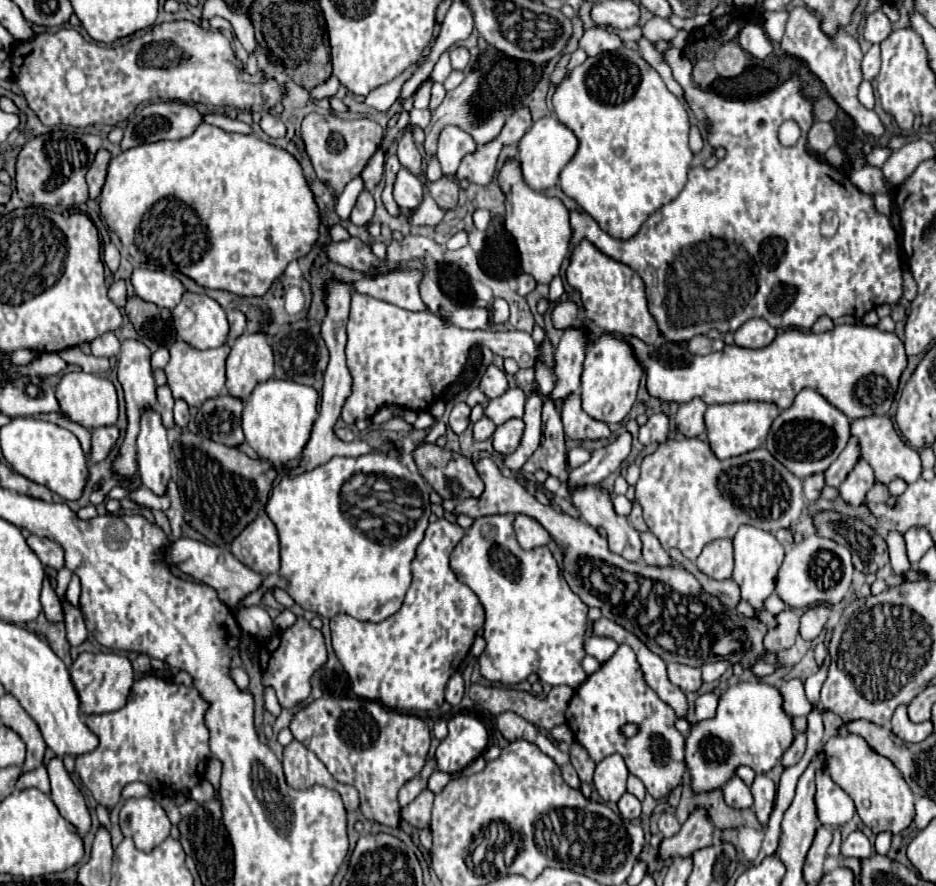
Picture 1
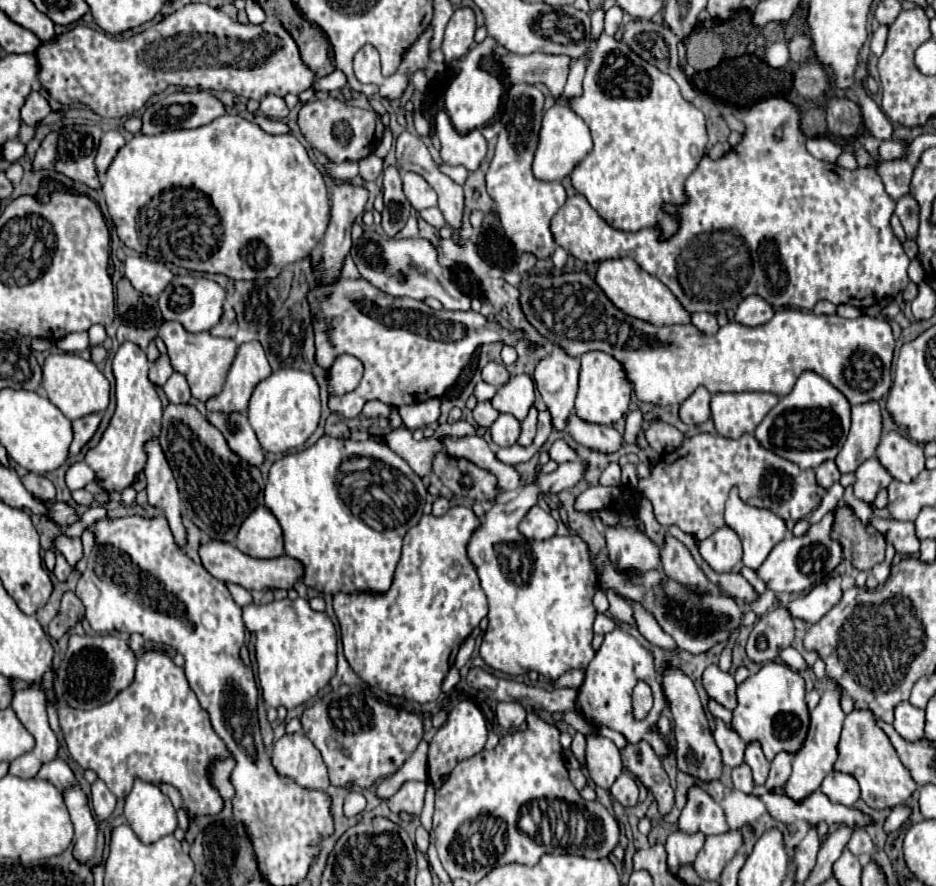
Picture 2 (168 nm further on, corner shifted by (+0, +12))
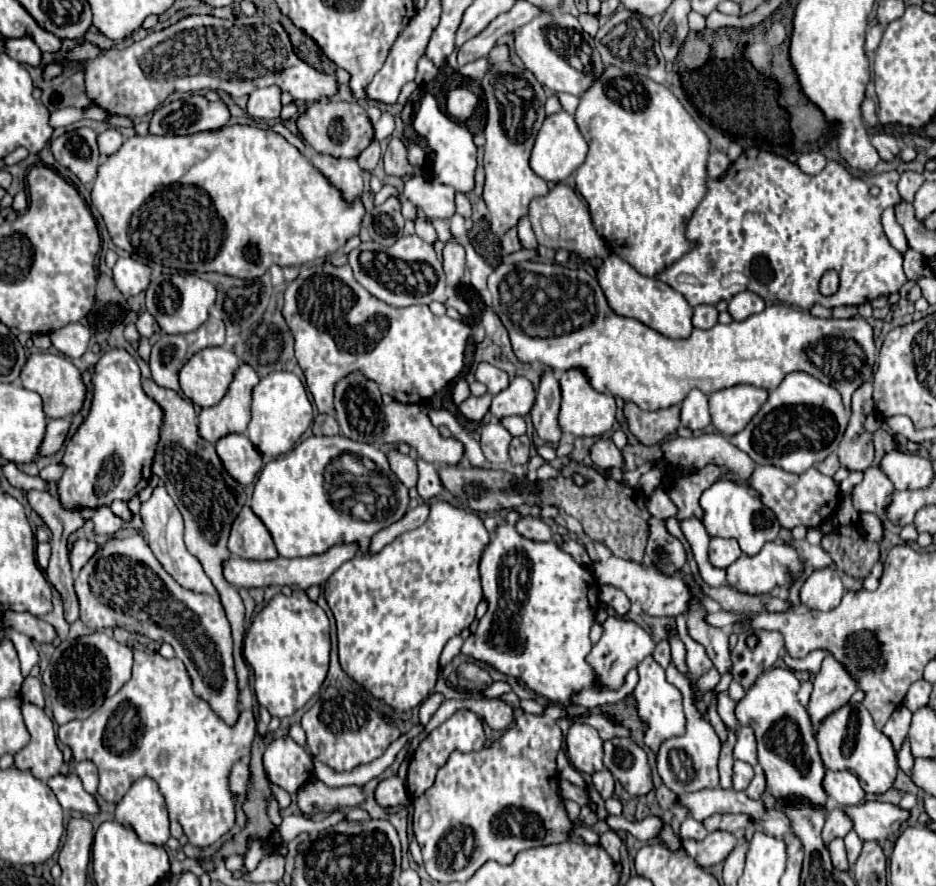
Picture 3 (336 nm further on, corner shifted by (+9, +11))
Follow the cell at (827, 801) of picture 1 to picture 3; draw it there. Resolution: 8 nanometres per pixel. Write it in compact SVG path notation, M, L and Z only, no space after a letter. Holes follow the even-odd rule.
M826 771L822 787L826 795L838 805L858 805L864 797L858 777L854 777L850 771Z

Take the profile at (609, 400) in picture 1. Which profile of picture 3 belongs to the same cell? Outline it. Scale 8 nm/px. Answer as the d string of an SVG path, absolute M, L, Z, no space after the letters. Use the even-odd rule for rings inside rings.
M568 369L560 375L560 387L562 387L562 407L560 407L560 427L566 433L572 433L576 437L600 437L608 433L614 427L616 419L616 401L612 395L598 393L592 385L588 375L582 369Z

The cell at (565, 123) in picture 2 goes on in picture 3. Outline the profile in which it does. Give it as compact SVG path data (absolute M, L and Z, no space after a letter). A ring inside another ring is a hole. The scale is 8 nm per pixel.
M560 111L554 115L548 115L538 131L532 155L530 155L530 167L532 171L542 177L544 181L552 181L552 183L560 183L564 179L568 179L586 159L588 155L588 145L582 137L582 133L578 133L576 121L570 113Z

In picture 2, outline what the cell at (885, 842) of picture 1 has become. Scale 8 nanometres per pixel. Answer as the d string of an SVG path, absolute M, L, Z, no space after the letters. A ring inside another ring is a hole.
M899 804L899 806L895 806L893 812L889 814L887 822L885 822L885 832L893 832L893 830L897 830L909 816L911 816L911 806L907 806L907 804Z

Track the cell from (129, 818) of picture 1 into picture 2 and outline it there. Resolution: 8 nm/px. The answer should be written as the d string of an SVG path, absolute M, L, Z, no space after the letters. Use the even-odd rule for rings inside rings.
M137 780L131 794L125 798L125 818L129 822L129 826L133 828L135 836L143 842L143 844L153 844L163 836L169 836L177 830L177 814L175 808L171 804L171 800L151 782L143 782Z

